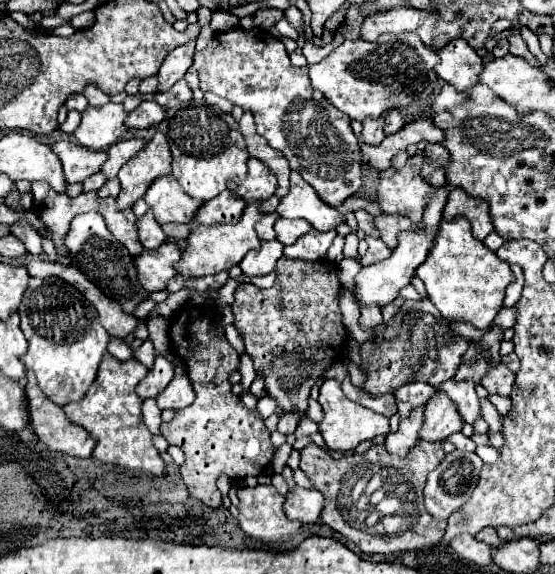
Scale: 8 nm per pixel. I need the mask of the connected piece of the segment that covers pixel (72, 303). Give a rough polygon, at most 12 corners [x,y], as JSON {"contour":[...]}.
{"contour":[[31,277],[19,315],[41,391],[81,401],[109,343],[61,277]]}

